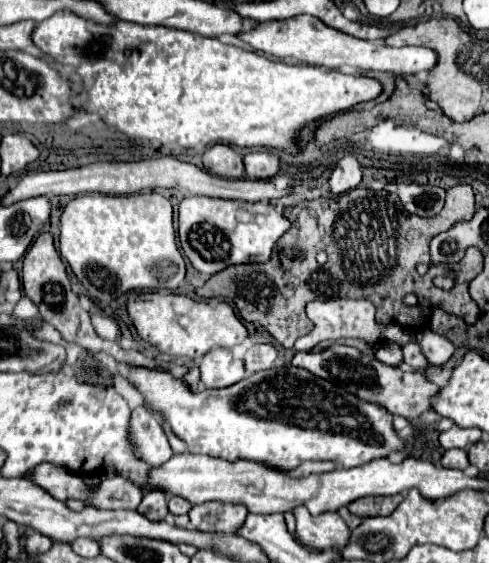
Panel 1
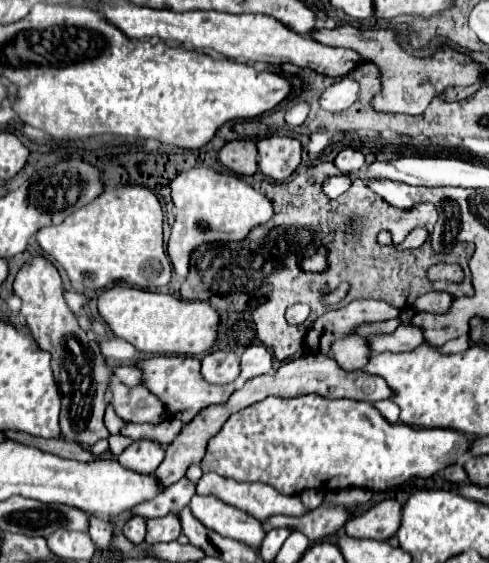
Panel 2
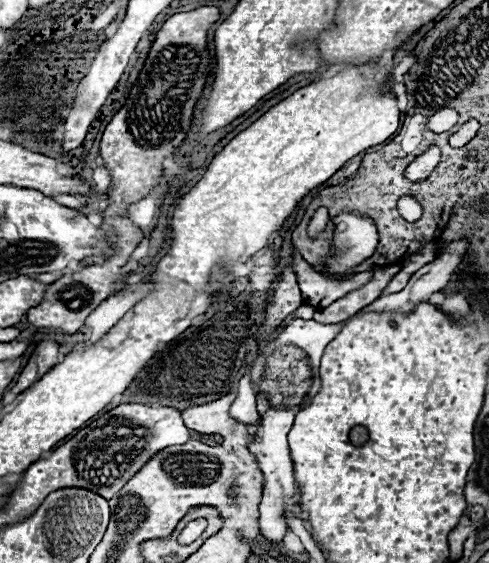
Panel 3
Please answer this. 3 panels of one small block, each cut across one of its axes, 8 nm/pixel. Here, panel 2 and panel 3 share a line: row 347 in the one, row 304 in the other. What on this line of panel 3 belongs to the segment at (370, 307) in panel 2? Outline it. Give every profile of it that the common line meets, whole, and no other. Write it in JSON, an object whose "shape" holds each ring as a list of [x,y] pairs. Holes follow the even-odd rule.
{"shape":[[[296,248],[293,249],[292,266],[298,274],[298,282],[300,282],[304,302],[308,306],[318,308],[318,310],[330,306],[332,302],[336,302],[340,298],[344,298],[348,292],[362,288],[374,276],[372,270],[368,270],[368,272],[354,274],[354,278],[338,280],[334,276],[328,276],[328,274],[322,274],[318,270],[314,270]]]}

